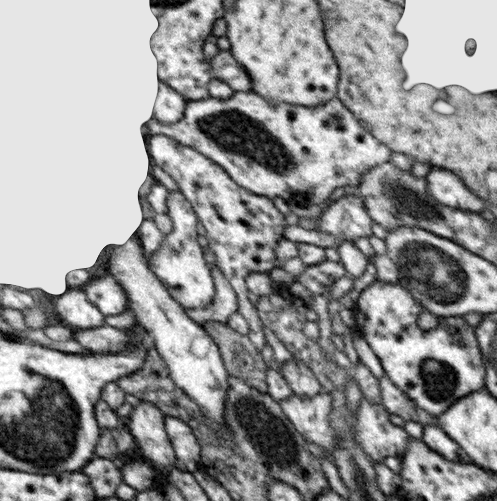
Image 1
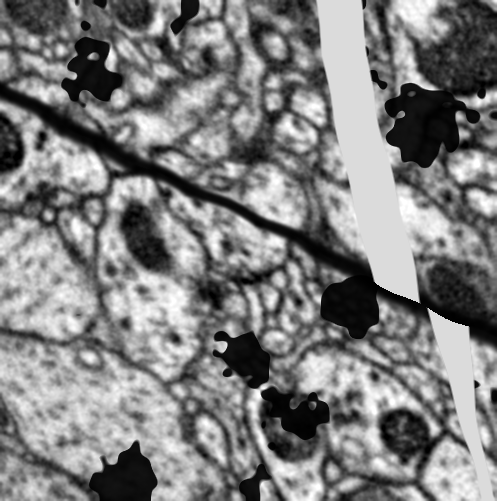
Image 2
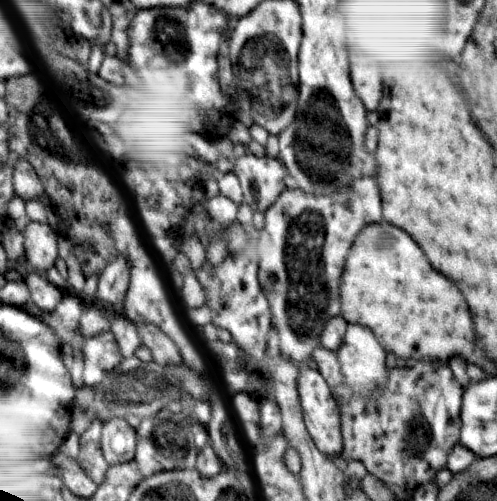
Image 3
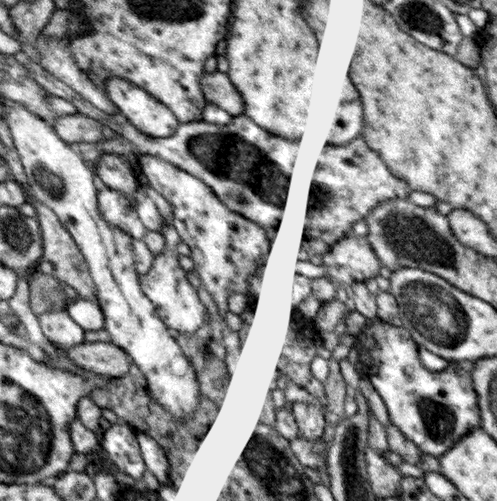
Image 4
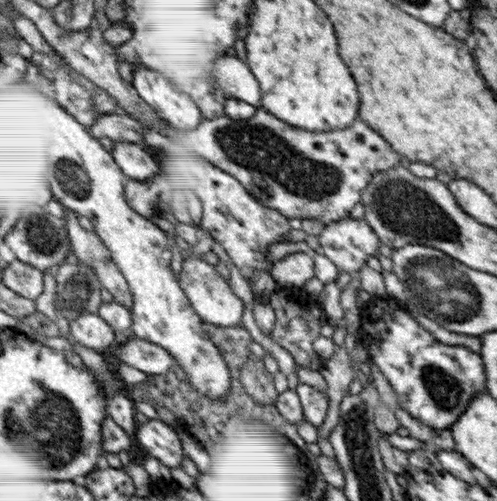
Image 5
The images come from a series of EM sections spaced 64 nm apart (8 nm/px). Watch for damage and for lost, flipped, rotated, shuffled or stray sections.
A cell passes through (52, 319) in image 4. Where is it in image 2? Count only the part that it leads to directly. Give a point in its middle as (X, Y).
(304, 100)

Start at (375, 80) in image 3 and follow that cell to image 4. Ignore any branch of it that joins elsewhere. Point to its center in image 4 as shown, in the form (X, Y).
(473, 233)

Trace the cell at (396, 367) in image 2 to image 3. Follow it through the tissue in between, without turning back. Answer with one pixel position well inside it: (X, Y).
(123, 10)

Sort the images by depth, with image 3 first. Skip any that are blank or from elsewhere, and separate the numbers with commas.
3, 5, 4, 1, 2

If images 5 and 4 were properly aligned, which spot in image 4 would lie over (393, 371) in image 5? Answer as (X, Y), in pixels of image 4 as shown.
(384, 394)

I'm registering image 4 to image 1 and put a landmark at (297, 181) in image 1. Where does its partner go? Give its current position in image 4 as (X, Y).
(311, 215)

